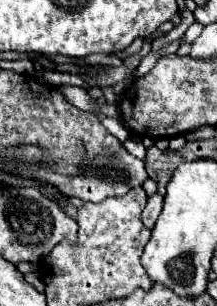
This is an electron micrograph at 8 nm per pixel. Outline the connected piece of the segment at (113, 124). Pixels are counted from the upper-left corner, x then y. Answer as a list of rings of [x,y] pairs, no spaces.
[[[99,114],[99,120],[101,120],[101,124],[103,124],[119,142],[125,142],[125,140],[129,138],[129,132],[127,132],[127,128],[121,124],[119,118],[107,118],[107,116]]]

